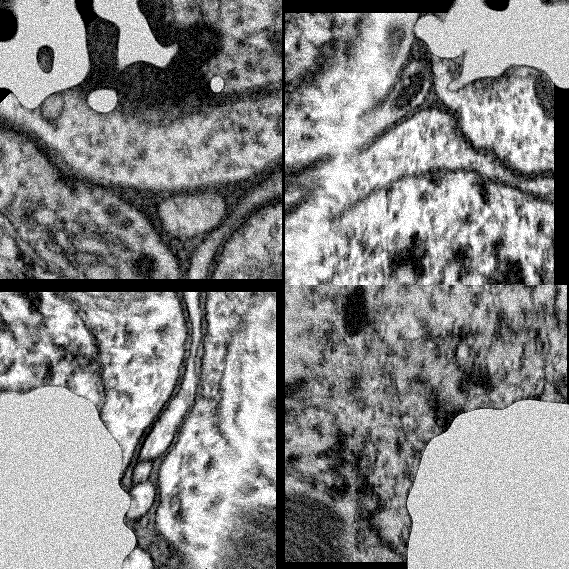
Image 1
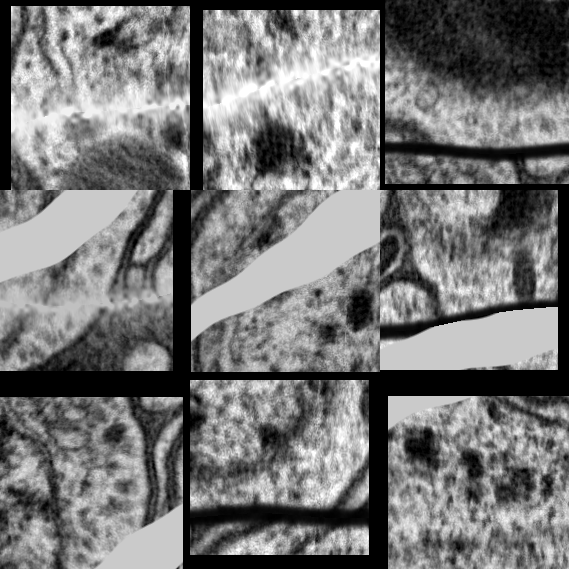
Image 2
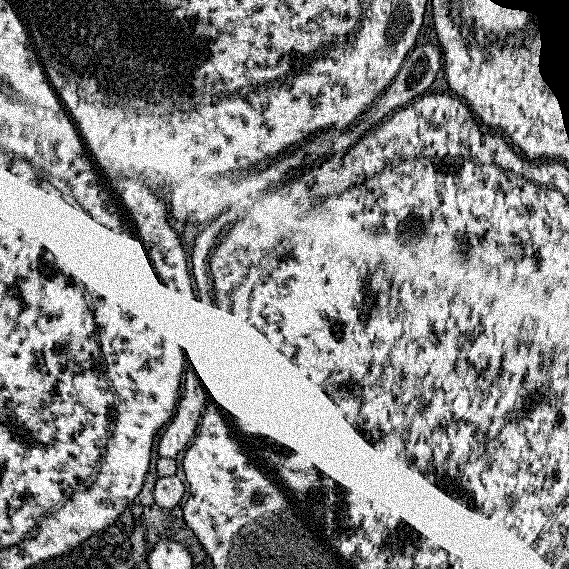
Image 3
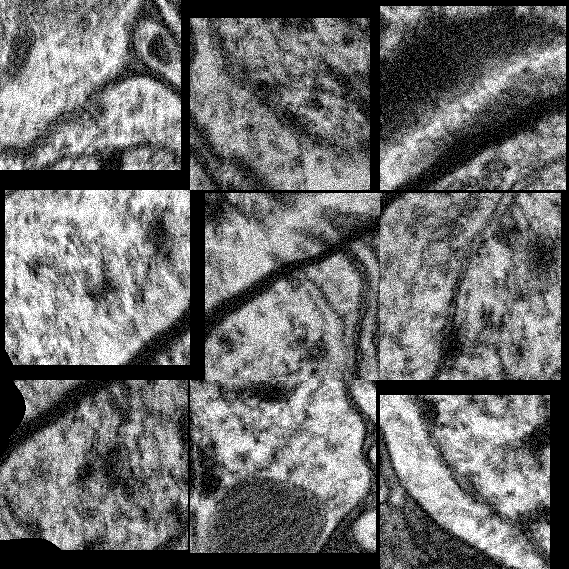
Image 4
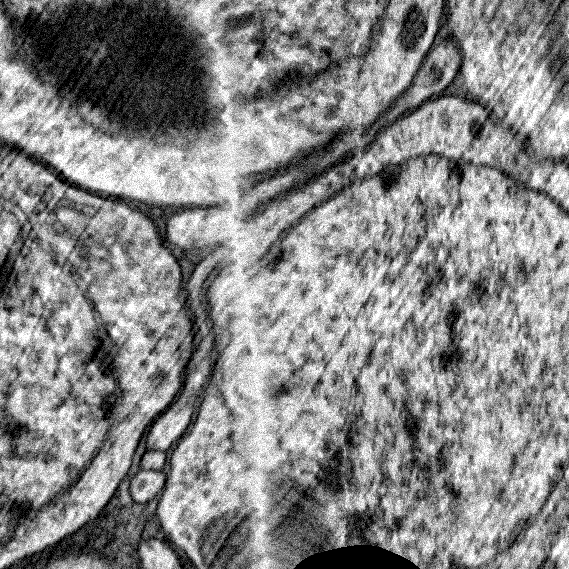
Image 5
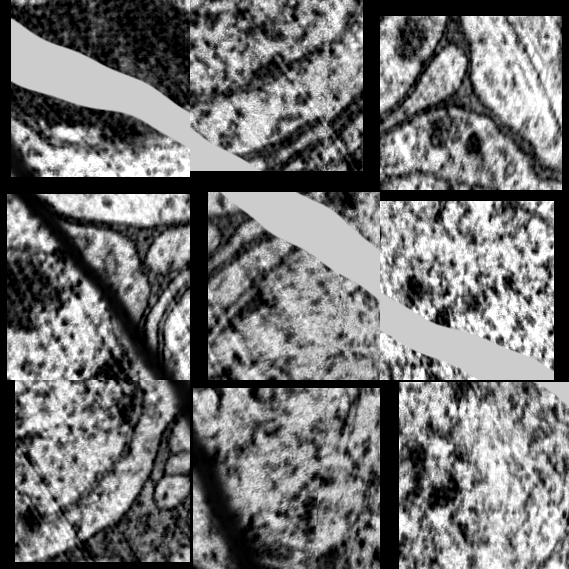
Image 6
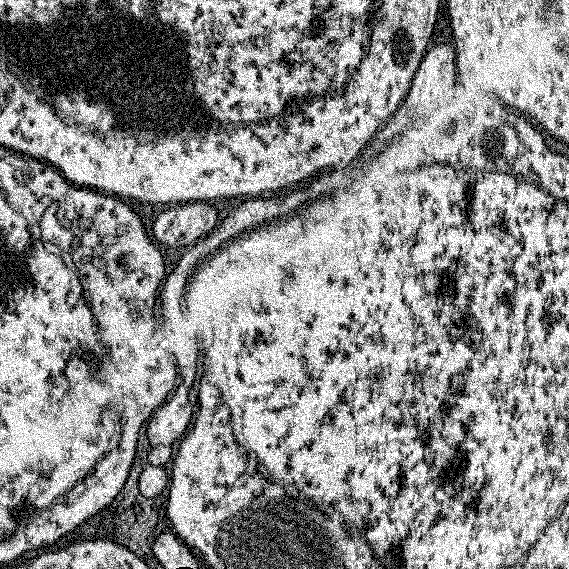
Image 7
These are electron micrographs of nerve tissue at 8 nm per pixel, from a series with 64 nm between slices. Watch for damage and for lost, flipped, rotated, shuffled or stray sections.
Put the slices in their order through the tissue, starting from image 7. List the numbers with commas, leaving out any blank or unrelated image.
7, 6, 5, 4, 3, 2, 1

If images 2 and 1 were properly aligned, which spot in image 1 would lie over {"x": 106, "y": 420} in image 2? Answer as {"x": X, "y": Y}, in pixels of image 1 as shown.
{"x": 132, "y": 249}

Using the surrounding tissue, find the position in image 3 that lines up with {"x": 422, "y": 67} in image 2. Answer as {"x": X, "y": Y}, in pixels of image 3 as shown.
{"x": 58, "y": 61}

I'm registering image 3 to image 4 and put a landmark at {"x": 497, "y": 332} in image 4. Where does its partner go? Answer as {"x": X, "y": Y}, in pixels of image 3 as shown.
{"x": 59, "y": 355}

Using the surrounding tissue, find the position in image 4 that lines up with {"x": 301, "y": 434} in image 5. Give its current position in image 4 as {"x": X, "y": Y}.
{"x": 237, "y": 436}

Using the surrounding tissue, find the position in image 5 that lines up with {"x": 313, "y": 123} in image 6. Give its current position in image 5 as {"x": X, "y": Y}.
{"x": 345, "y": 137}

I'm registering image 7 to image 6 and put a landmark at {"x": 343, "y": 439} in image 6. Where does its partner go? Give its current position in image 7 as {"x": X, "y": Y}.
{"x": 372, "y": 412}

